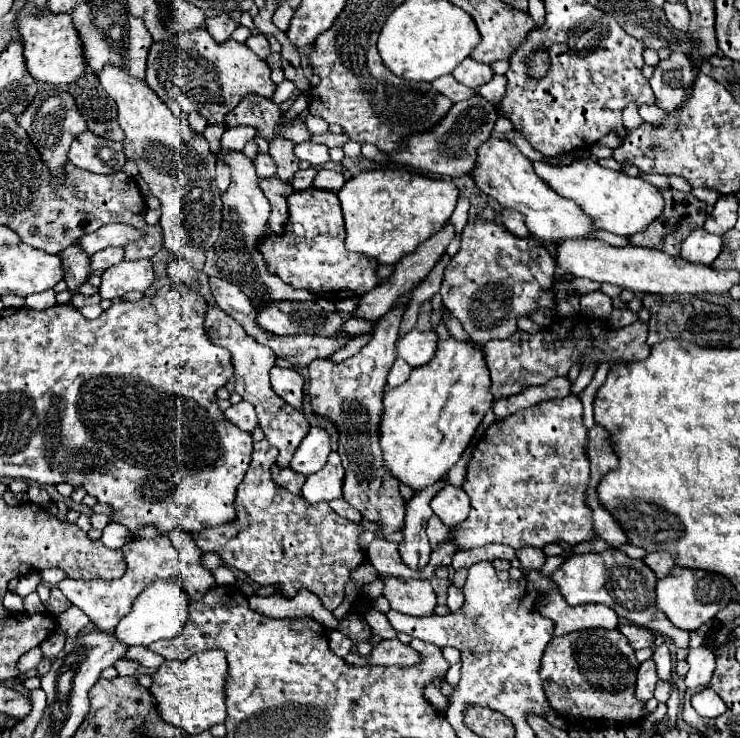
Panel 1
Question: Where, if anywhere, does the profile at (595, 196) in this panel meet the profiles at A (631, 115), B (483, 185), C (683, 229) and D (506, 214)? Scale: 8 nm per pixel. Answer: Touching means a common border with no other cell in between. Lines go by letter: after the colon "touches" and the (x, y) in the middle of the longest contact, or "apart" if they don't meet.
A: apart
B: touches (563, 196)
C: touches (656, 217)
D: apart

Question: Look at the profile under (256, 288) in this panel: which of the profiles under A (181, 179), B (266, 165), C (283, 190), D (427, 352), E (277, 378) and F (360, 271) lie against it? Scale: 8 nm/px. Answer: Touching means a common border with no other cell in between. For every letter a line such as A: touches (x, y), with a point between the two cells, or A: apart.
A: touches (219, 232)
B: touches (255, 169)
C: touches (269, 204)
D: apart
E: apart
F: touches (277, 276)

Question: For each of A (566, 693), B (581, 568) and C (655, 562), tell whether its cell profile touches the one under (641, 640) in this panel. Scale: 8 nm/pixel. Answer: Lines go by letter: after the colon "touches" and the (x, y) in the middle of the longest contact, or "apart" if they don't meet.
A: touches (626, 638)
B: touches (639, 626)
C: apart

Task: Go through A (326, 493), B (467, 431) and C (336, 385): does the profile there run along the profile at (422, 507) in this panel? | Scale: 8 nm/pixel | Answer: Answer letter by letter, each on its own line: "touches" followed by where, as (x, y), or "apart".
A: apart
B: touches (431, 484)
C: touches (404, 516)

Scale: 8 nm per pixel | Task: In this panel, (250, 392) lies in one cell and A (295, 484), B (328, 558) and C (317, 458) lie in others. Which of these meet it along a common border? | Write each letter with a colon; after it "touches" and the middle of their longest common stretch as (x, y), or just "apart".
A: touches (281, 467)
B: touches (274, 448)
C: touches (297, 447)

